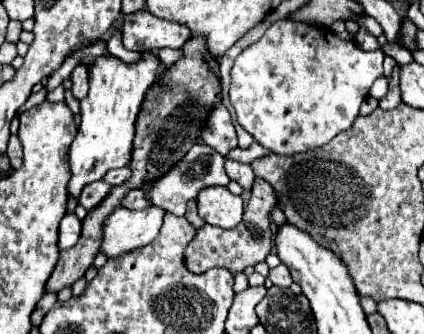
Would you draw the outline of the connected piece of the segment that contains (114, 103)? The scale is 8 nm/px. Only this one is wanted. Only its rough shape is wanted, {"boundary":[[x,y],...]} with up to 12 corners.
{"boundary":[[100,56],[80,102],[68,196],[130,164],[158,58]]}

